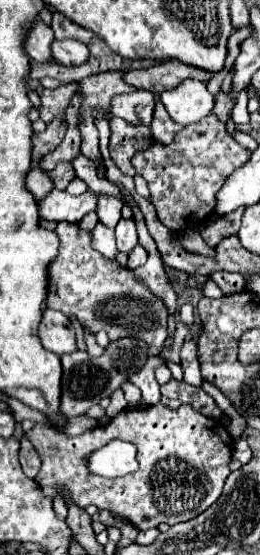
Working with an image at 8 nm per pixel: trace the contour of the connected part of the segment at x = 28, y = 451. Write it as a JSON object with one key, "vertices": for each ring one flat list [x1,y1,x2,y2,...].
{"vertices":[[21,437,21,457,19,457,19,461,21,461,21,467,23,467,23,471,27,473,29,479,33,479,41,469,39,453,35,451,35,447,25,437]]}

